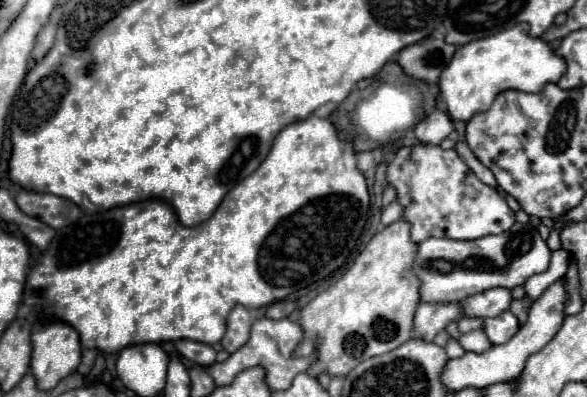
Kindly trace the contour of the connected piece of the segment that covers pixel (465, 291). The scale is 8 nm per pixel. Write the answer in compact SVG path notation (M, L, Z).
M515 222L509 232L479 240L427 238L419 244L415 272L421 280L421 302L461 302L489 288L523 286L529 276L549 268L551 250L531 224Z

